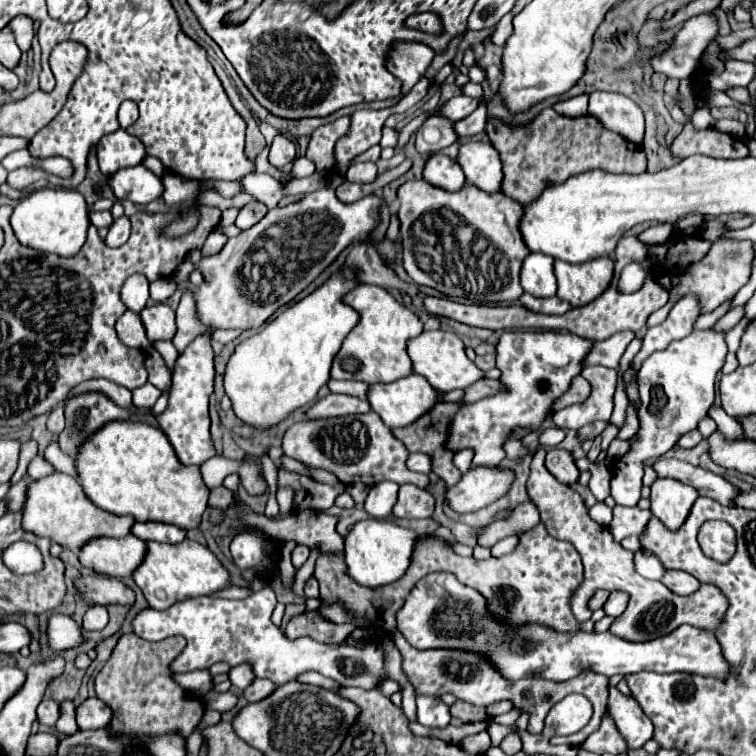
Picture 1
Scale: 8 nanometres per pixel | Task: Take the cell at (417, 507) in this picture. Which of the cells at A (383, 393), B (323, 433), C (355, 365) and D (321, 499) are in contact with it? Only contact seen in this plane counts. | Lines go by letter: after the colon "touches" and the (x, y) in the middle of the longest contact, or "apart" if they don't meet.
A: apart
B: touches (414, 485)
C: apart
D: apart

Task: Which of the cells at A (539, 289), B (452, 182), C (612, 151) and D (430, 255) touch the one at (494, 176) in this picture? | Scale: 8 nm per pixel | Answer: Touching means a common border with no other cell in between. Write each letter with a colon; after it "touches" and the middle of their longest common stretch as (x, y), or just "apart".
A: apart
B: touches (461, 169)
C: touches (501, 163)
D: touches (481, 188)

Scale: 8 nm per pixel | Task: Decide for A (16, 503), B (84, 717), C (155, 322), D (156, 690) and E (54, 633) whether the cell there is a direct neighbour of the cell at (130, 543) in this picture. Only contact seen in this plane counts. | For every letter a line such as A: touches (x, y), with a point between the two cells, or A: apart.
A: apart
B: apart
C: apart
D: apart
E: apart

